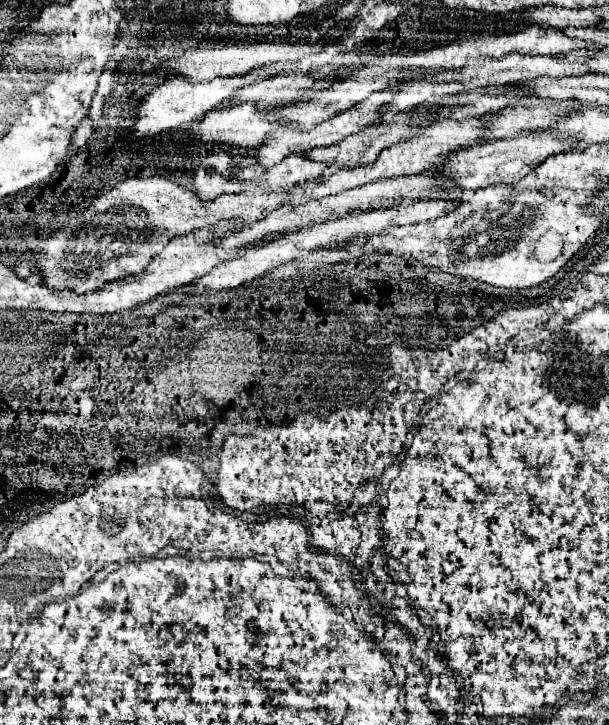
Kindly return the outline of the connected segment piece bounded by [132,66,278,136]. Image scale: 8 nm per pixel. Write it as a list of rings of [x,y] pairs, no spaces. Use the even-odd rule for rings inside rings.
[[[266,66],[266,68],[258,68],[258,70],[252,70],[248,74],[242,74],[242,76],[232,76],[232,78],[216,78],[216,80],[210,80],[210,82],[190,82],[188,78],[184,76],[176,76],[176,74],[170,74],[166,78],[166,82],[158,88],[154,88],[140,104],[138,108],[138,120],[134,122],[132,130],[134,130],[134,136],[148,136],[148,134],[156,134],[156,132],[164,132],[164,130],[186,130],[190,124],[196,124],[198,120],[202,120],[208,112],[212,112],[214,108],[222,106],[224,102],[228,102],[228,98],[248,86],[248,84],[254,84],[254,82],[260,82],[268,78],[268,76],[274,76],[278,72],[276,66]]]

